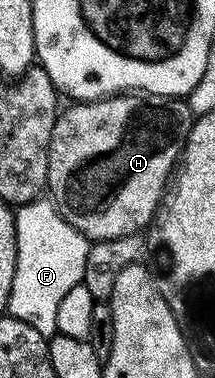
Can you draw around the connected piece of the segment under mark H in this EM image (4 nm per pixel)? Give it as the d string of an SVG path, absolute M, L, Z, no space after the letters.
M128 91L114 97L102 97L100 101L71 103L66 109L67 106L55 118L47 156L46 192L55 208L91 243L133 236L146 230L160 212L165 190L191 134L193 114L186 100L136 95Z

